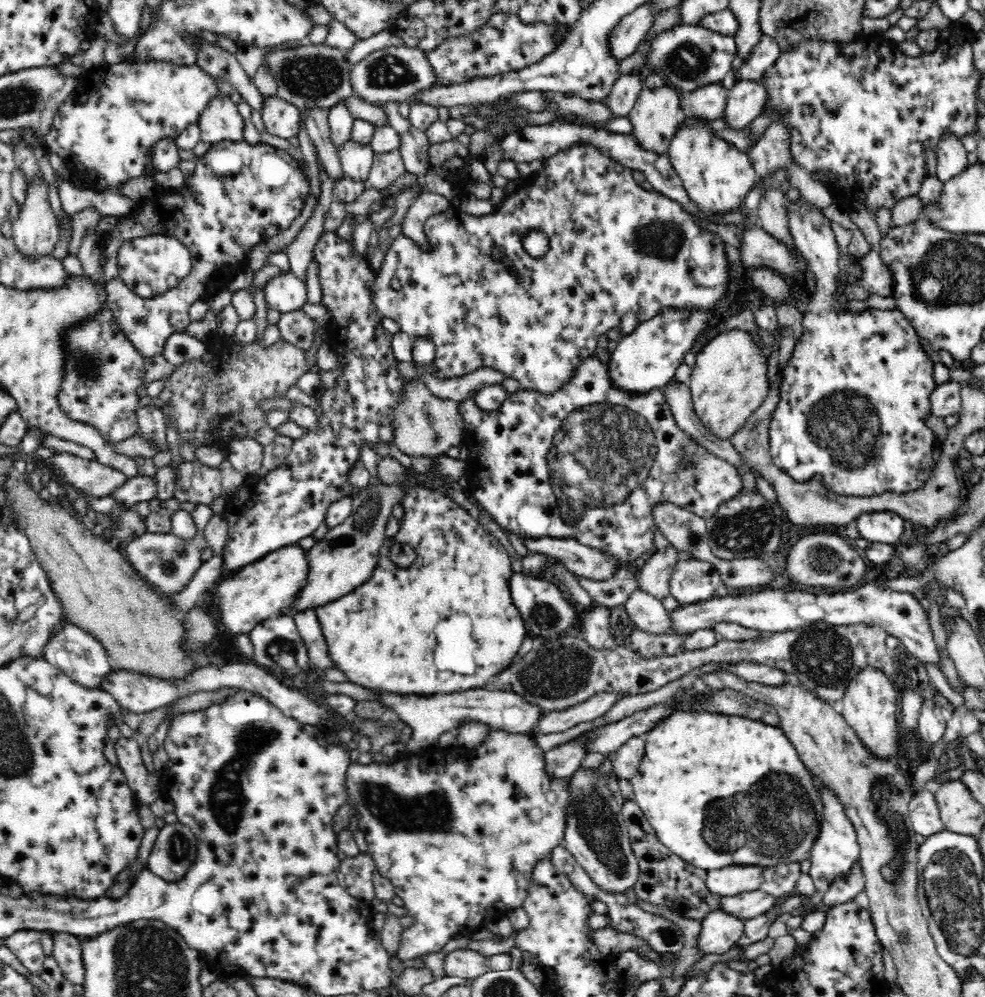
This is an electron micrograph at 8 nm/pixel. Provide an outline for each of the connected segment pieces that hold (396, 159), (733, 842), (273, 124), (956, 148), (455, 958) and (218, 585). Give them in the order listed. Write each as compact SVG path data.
M393 150L384 154L375 153L366 187L376 188L379 191L386 190L386 188L390 188L398 180L399 176L406 172L399 150Z
M676 710L666 718L660 719L660 722L657 722L657 725L644 735L644 739L645 755L642 757L639 771L630 779L634 787L633 801L643 810L658 840L666 845L670 852L684 859L684 862L707 871L718 870L728 865L760 866L768 869L784 863L800 864L811 857L812 845L817 841L820 832L823 811L822 793L820 793L818 783L814 786L812 776L810 776L812 772L806 768L795 746L780 726L772 726L744 716L718 714L714 711Z
M277 96L264 100L261 114L265 130L272 136L289 139L300 132L302 113L298 111L297 107Z
M954 135L946 136L937 146L935 154L938 162L938 179L946 184L954 176L960 176L968 168L966 150L960 139L954 139Z
M468 948L449 952L444 958L445 976L458 976L468 980L484 974L488 970L486 966L488 958L478 951Z
M300 544L284 546L262 559L222 576L205 594L216 622L234 634L249 634L262 621L284 614L307 582L307 552Z

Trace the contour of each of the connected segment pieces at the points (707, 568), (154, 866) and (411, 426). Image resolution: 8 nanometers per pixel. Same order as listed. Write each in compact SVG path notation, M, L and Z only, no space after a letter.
M693 558L678 561L670 580L670 593L680 604L692 604L712 598L714 590L723 584L720 572L708 562Z
M177 821L159 830L146 868L168 882L184 878L196 860L198 838L192 829Z
M410 378L411 381L405 386L405 397L393 412L393 427L395 432L395 445L410 456L433 457L441 456L453 446L463 444L462 434L465 432L464 421L458 413L458 401L440 399L426 389L424 382Z

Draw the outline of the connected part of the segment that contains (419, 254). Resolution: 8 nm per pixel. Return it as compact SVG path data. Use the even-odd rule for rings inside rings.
M580 140L570 144L568 148L558 150L554 156L545 159L543 169L532 179L527 187L520 187L515 195L509 195L505 201L486 216L472 216L460 211L451 204L444 212L433 214L424 223L426 244L420 246L410 238L400 234L391 241L374 286L372 300L378 307L382 317L396 321L402 332L406 332L415 340L425 338L434 343L435 359L430 363L437 367L437 373L432 374L439 379L462 377L482 367L501 370L506 376L518 380L526 390L537 390L542 394L554 392L572 376L572 370L584 358L595 355L596 340L609 330L617 331L620 336L630 334L638 324L652 320L658 314L669 310L696 312L696 310L712 310L718 300L725 296L730 281L730 266L724 251L724 242L716 233L704 230L699 226L691 213L683 206L662 193L648 191L634 182L630 167L614 160L605 150L592 144L589 140ZM538 230L548 237L548 250L544 256L534 258L523 250L523 240L528 231ZM498 246L502 252L502 260L495 260L490 250Z

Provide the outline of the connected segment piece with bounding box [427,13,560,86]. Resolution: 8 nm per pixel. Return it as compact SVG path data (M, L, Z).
M493 14L489 21L468 38L456 38L444 42L436 50L428 53L428 61L438 75L438 85L451 86L470 81L475 77L500 75L509 71L521 70L539 62L557 48L555 35L560 29L558 23L524 24L512 14Z

